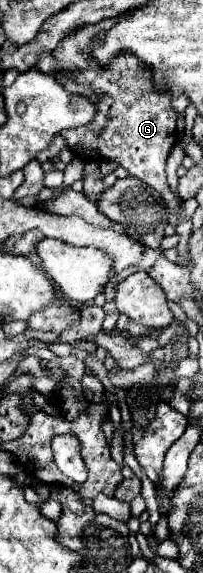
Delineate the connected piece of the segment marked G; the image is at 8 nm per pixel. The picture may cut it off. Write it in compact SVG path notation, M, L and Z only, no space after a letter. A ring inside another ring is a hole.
M107 18L101 20L99 24L79 28L71 38L59 42L59 46L53 52L61 72L65 72L69 78L73 78L83 86L91 86L91 90L105 94L105 98L97 104L99 114L91 124L75 130L65 130L61 136L67 140L67 146L83 160L89 162L95 160L101 162L103 158L117 160L131 176L155 188L161 194L161 198L165 198L165 204L173 212L177 212L179 200L169 190L165 180L165 160L171 148L177 144L175 136L177 114L173 112L171 98L167 98L167 92L155 90L151 86L151 74L147 74L147 68L133 54L121 54L119 58L115 58L115 62L111 62L107 70L95 66L95 62L91 62L91 58L85 56L85 44L91 44L91 38L99 30L111 26L111 22L115 20ZM101 84L115 84L115 86L101 86Z

